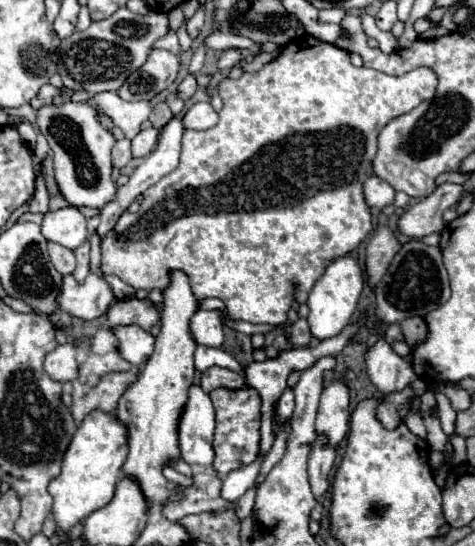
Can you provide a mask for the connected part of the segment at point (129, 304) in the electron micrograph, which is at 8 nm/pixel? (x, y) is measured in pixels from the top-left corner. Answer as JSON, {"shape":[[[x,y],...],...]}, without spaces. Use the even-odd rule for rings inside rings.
{"shape":[[[124,298],[110,306],[110,324],[112,326],[128,326],[136,324],[142,330],[150,330],[158,324],[158,310],[152,300],[140,298]]]}

